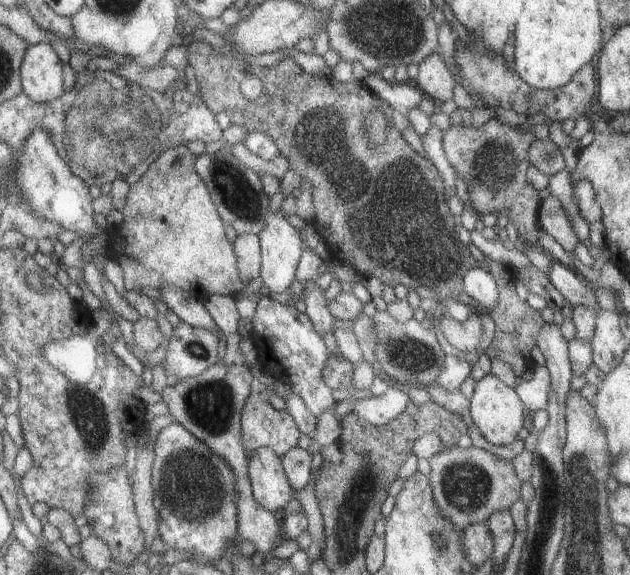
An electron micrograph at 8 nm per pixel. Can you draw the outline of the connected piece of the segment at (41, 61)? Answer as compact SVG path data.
M48 42L29 46L24 63L20 68L24 93L35 102L49 102L61 98L63 89L63 62L59 60L55 48Z

